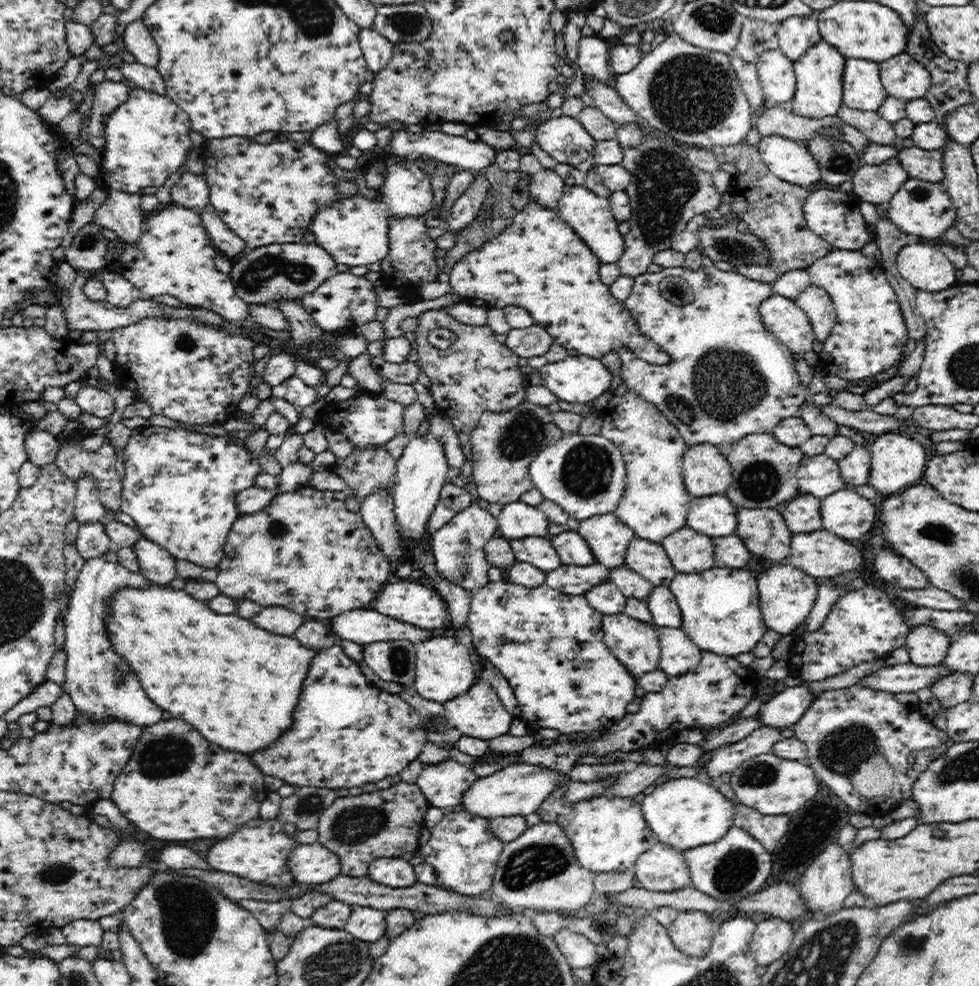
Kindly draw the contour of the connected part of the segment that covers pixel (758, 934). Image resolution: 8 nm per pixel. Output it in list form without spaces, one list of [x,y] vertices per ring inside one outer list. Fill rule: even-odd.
[[[776,917],[764,919],[756,926],[749,952],[760,966],[768,966],[788,952],[795,932],[796,925],[790,921]]]

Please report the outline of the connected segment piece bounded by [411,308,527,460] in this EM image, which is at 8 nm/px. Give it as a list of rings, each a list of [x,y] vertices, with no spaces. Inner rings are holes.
[[[427,311],[422,314],[420,326],[415,334],[411,337],[413,340],[413,357],[417,358],[421,364],[422,370],[431,382],[431,391],[436,408],[442,408],[442,412],[446,416],[450,416],[451,423],[458,435],[460,445],[464,456],[470,460],[472,458],[470,434],[480,417],[486,410],[490,412],[503,412],[510,410],[514,406],[518,406],[520,402],[524,402],[524,392],[526,392],[527,380],[524,372],[518,368],[519,356],[506,345],[502,345],[496,341],[496,334],[488,324],[480,324],[480,326],[470,326],[461,324],[460,321],[454,320],[446,312]],[[435,328],[448,328],[457,336],[457,341],[450,346],[440,350],[429,343],[429,332]]]

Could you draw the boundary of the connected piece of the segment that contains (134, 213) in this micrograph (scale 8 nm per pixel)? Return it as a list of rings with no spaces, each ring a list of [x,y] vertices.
[[[147,187],[135,194],[108,190],[106,200],[96,210],[88,226],[106,227],[114,231],[121,242],[136,245],[146,218],[141,210],[141,194],[155,194],[157,190],[155,187]]]

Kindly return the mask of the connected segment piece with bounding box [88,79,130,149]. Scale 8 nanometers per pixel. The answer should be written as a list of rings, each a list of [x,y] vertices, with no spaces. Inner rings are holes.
[[[102,81],[91,94],[88,112],[89,143],[96,148],[106,146],[105,122],[109,116],[128,98],[129,87],[124,82]]]

